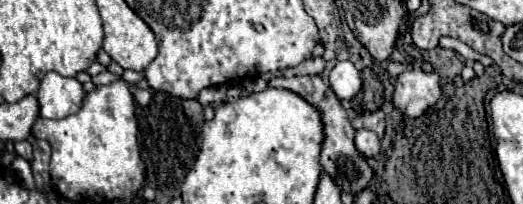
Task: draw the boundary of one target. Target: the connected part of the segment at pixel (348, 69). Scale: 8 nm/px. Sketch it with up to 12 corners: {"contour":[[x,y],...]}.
{"contour":[[352,61],[336,63],[330,87],[338,99],[352,99],[362,77]]}

